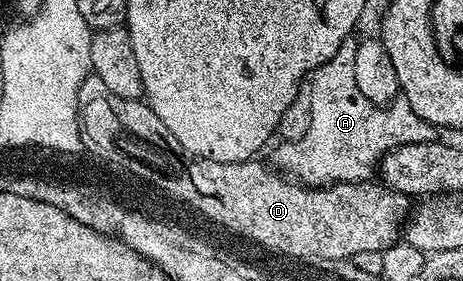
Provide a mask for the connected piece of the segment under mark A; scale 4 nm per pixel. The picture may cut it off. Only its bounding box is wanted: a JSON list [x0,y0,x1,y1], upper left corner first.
[272,43,434,186]

